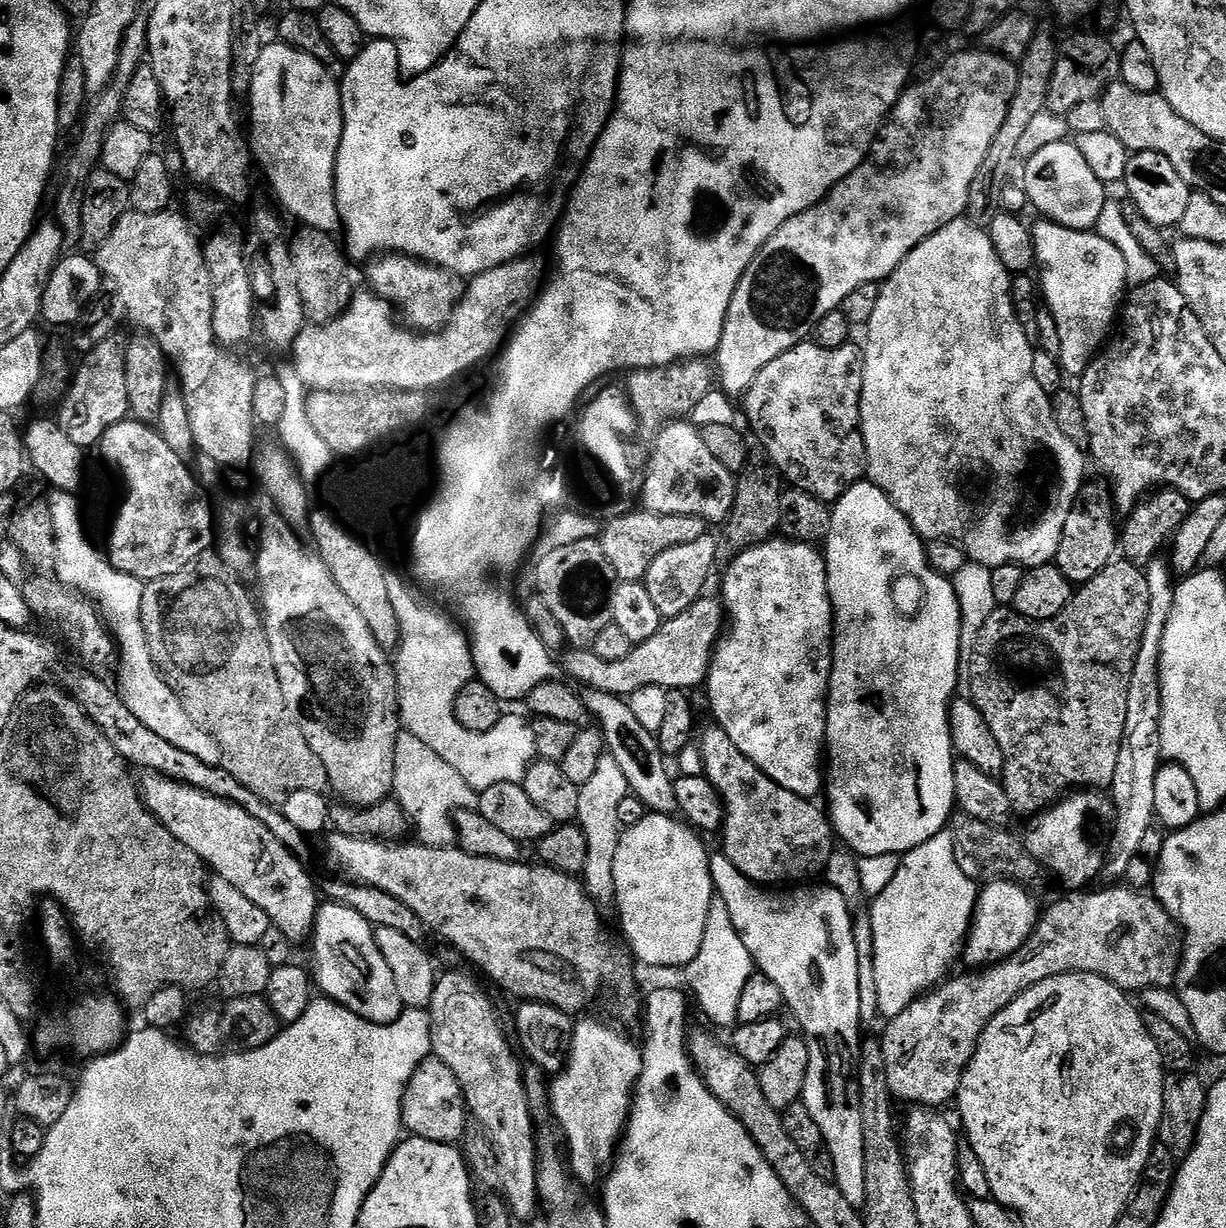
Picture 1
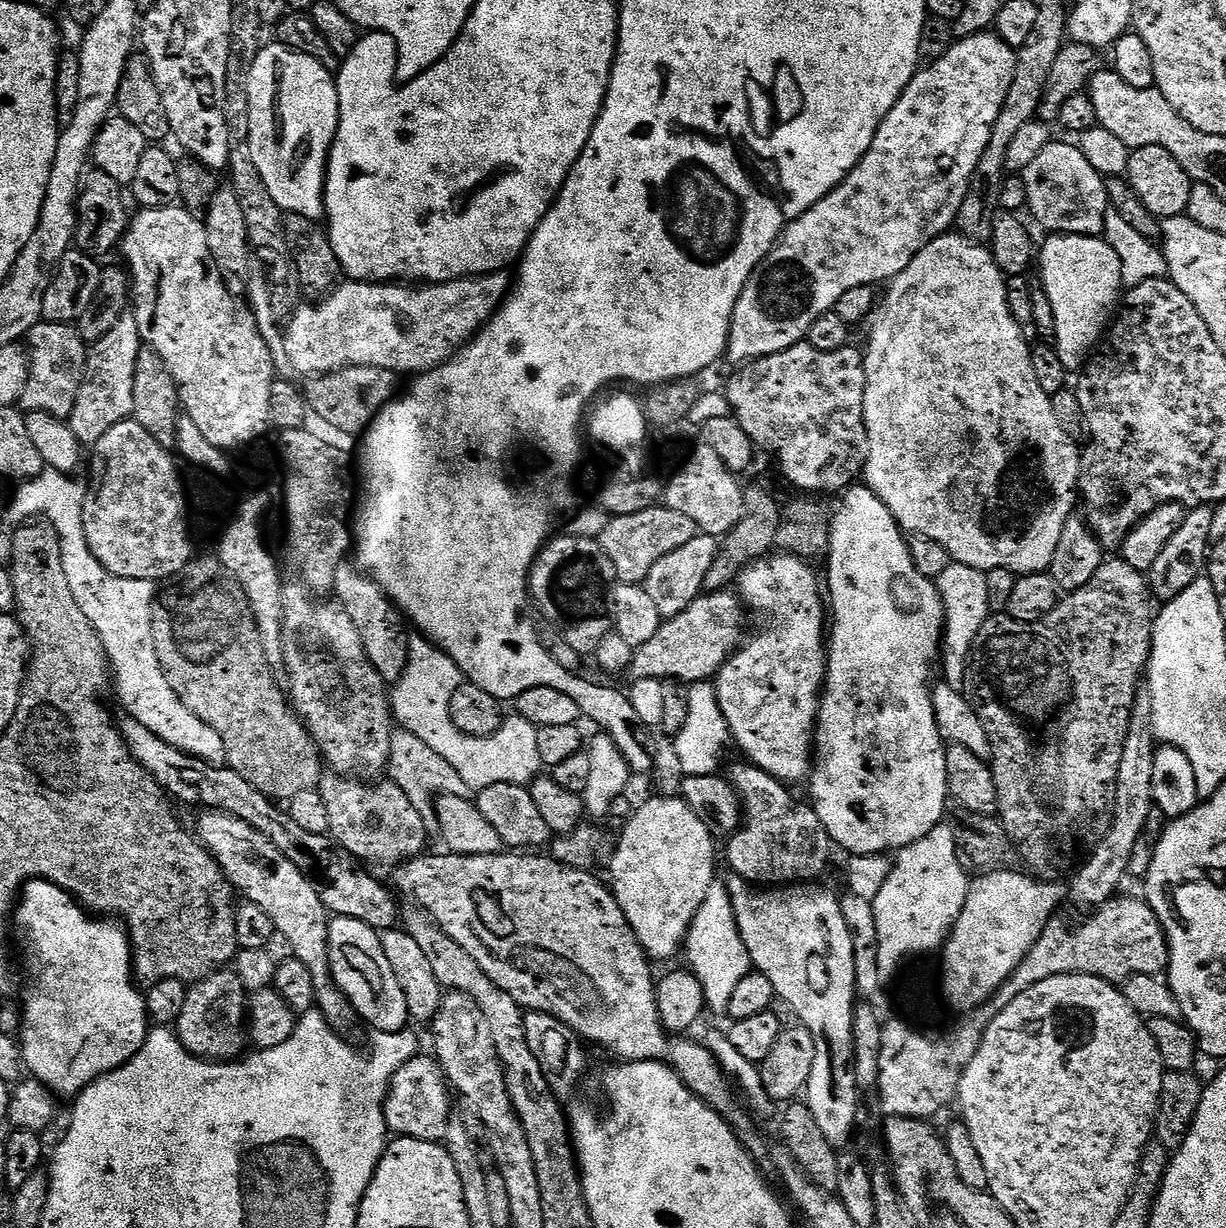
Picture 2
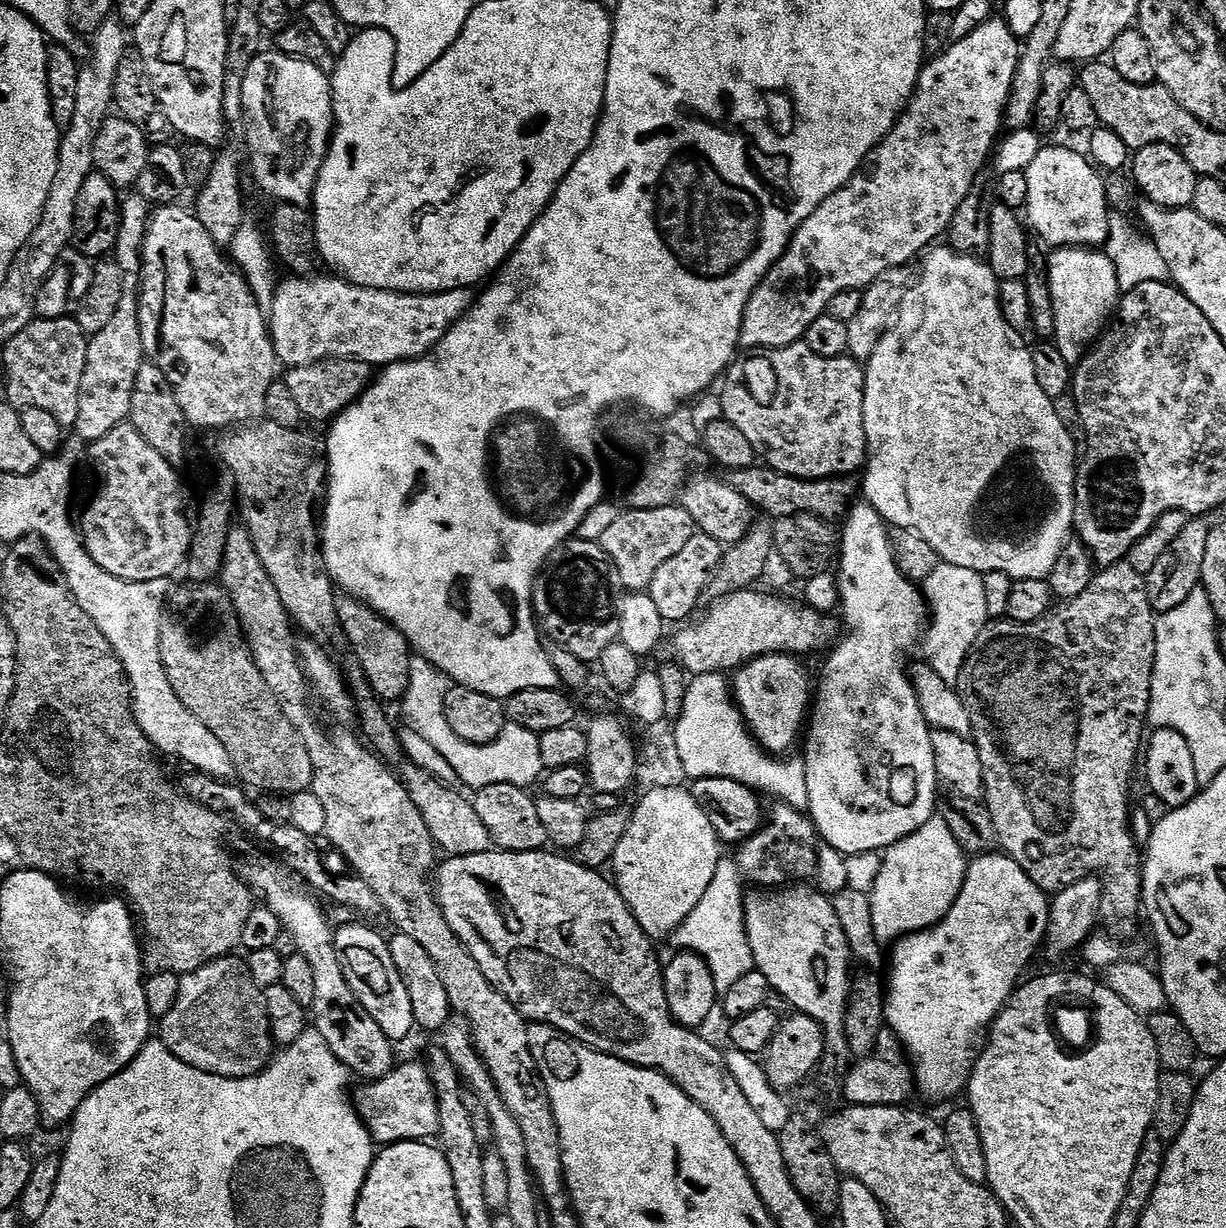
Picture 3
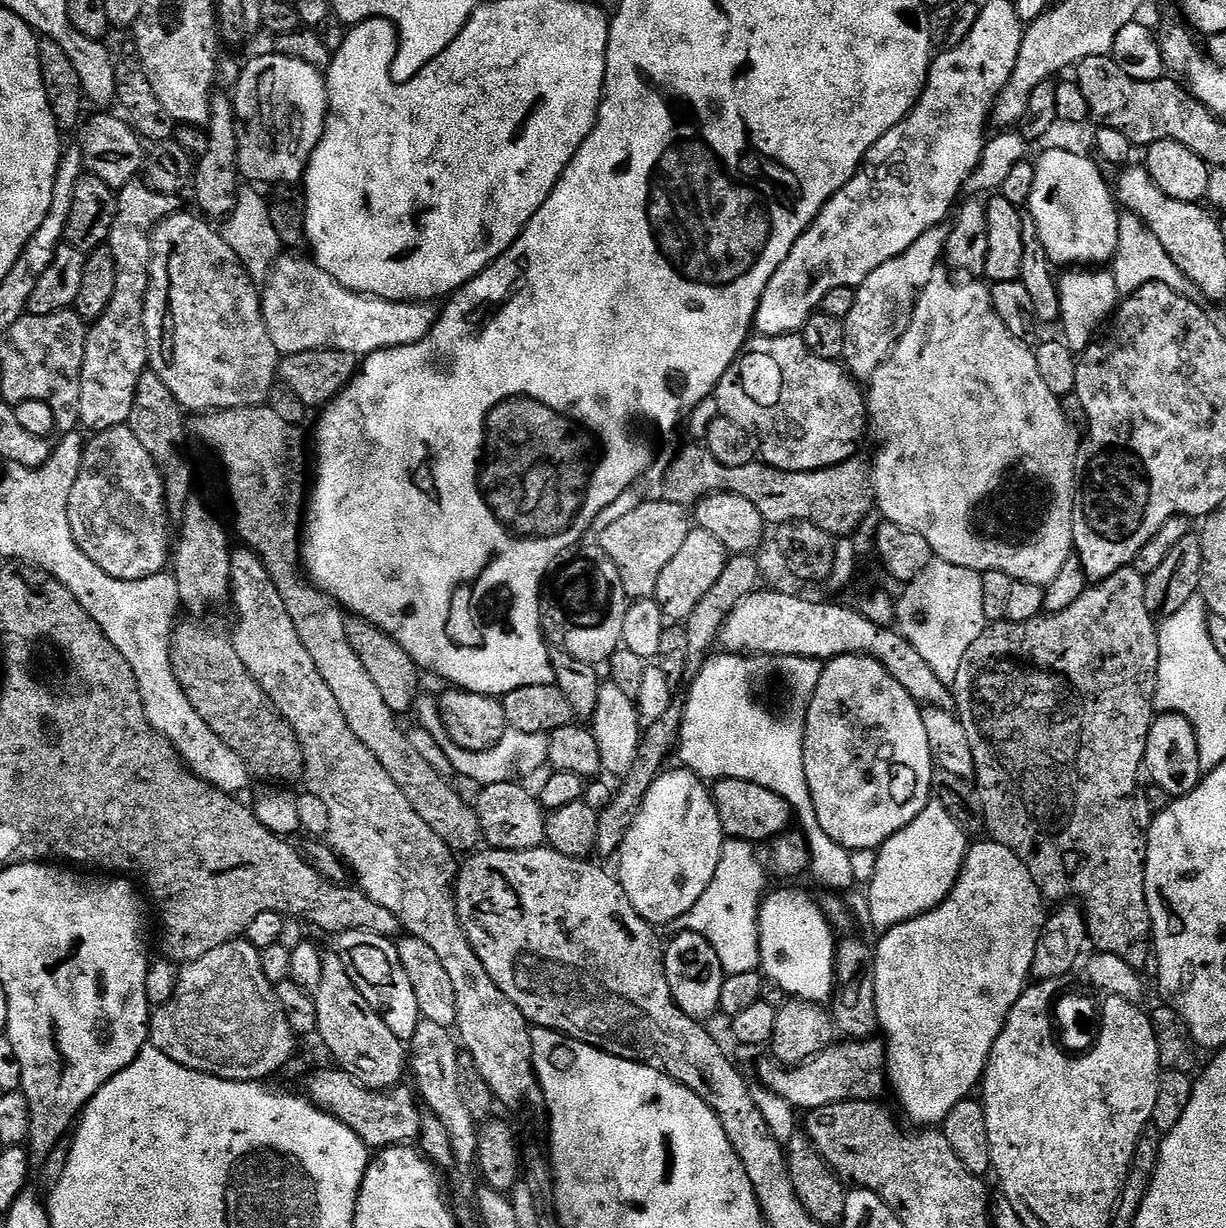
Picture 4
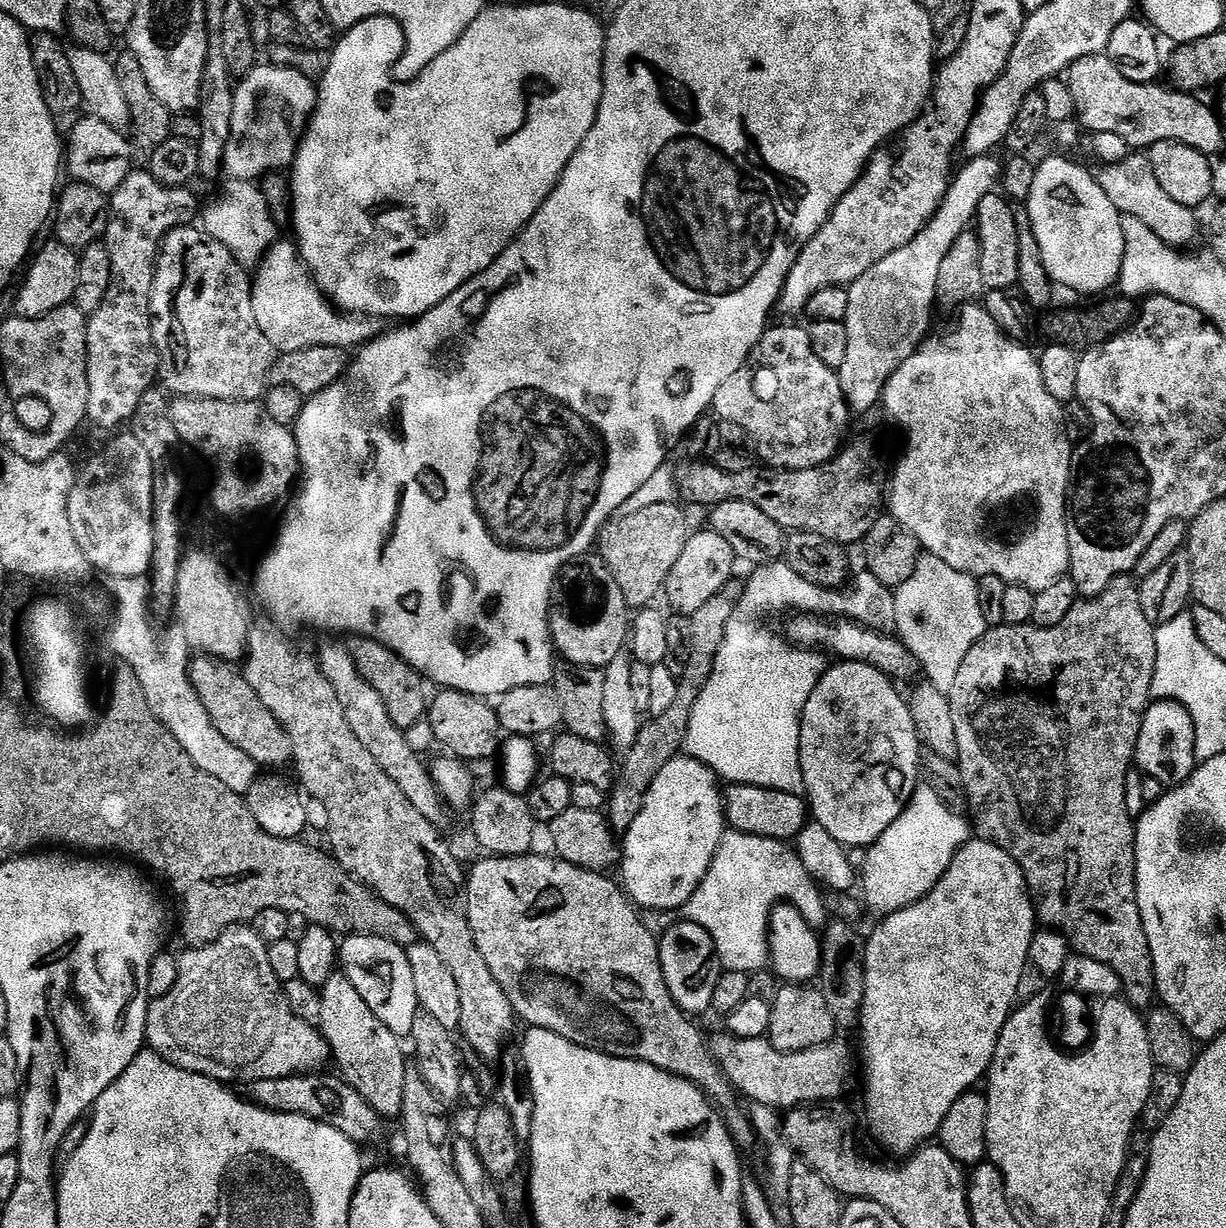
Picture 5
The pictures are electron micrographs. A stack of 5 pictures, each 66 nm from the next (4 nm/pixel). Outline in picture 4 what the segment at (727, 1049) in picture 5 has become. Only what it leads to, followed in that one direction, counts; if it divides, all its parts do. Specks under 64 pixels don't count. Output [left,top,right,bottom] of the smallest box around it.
[759,1039,889,1110]

